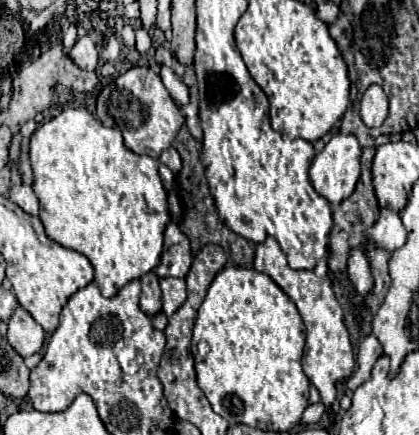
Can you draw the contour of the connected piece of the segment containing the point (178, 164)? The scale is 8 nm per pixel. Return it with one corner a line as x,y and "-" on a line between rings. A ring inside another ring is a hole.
168,148
162,152
160,156
160,162
164,162
174,174
178,174
182,170
182,160
180,160
180,154
174,150
174,148

